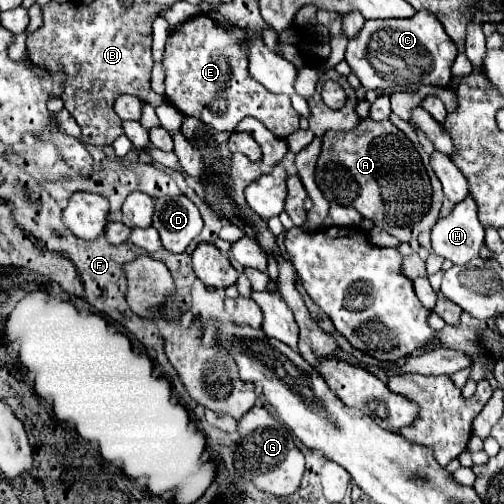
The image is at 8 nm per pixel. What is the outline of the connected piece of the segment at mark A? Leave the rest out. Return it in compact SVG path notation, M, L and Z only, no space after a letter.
M363 119L363 123L351 131L329 131L321 139L321 155L317 159L315 181L321 193L337 205L355 207L363 217L371 221L381 221L389 227L407 227L419 221L431 205L431 183L427 171L421 163L419 153L413 143L401 133L389 119L377 123L373 119Z

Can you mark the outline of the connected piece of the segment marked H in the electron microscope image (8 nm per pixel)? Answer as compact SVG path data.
M467 195L431 229L431 247L437 255L461 265L479 257L485 229L477 217L477 203Z

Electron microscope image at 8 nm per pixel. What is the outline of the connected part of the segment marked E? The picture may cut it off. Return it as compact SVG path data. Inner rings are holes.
M203 13L177 25L167 39L163 55L167 69L165 97L183 115L195 117L217 131L235 131L243 117L255 117L275 137L285 139L299 129L299 115L291 107L287 95L273 95L261 83L249 77L247 57L241 49L241 37L245 37L245 31L237 25L225 29L223 23L213 21Z

